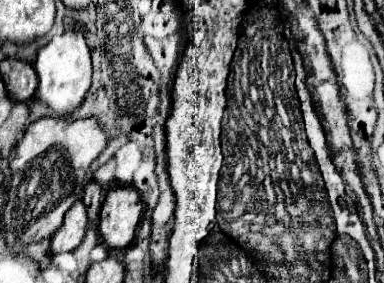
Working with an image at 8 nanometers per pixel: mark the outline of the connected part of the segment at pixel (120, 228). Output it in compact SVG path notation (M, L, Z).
M120 186L106 194L98 230L110 248L126 248L142 216L142 200L134 188Z

